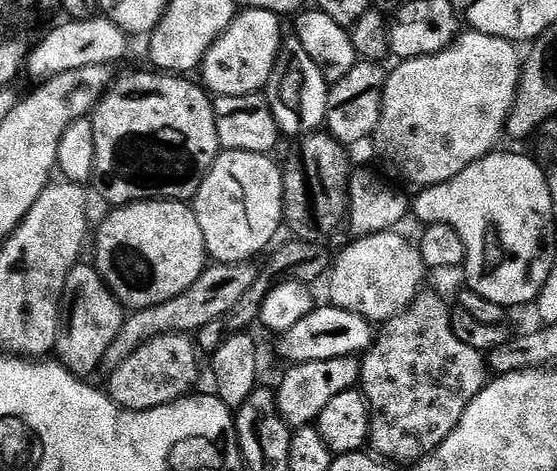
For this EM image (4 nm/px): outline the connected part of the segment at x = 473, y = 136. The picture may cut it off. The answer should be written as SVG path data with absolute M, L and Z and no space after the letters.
M473 31L463 32L457 39L451 43L447 49L439 53L433 53L427 57L417 57L411 61L404 61L395 64L395 69L389 70L386 78L386 86L382 88L382 110L378 116L378 126L375 127L372 134L372 142L378 148L378 153L403 177L406 181L411 181L417 187L425 187L428 185L439 185L448 179L452 179L456 175L460 175L460 171L464 171L464 167L468 167L472 162L479 161L481 157L495 152L497 143L506 133L506 121L510 118L510 112L514 106L514 100L518 94L518 84L522 78L523 58L518 57L519 46L512 41L506 41L503 37L493 37L492 35L484 35Z

